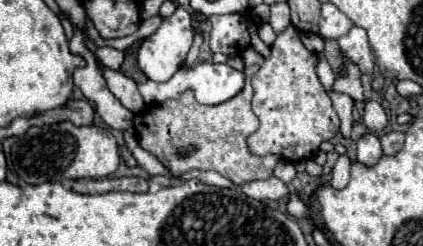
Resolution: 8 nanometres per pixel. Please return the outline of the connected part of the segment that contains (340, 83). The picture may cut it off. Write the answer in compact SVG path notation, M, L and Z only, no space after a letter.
M343 54L343 66L347 70L347 76L341 78L341 80L335 80L333 84L333 90L335 92L345 92L349 94L353 100L363 100L363 88L361 88L361 70L359 66L349 60L345 54Z

